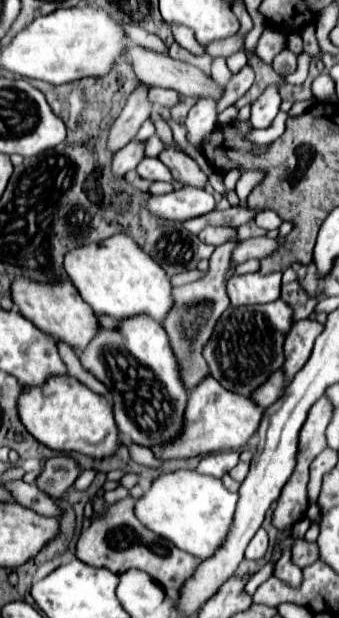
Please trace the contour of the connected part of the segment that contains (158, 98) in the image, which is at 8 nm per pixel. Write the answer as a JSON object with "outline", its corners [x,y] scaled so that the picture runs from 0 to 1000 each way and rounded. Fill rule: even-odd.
{"outline":[[[442,142],[437,146],[437,159],[460,175],[466,172],[507,175],[531,162],[531,152],[519,146],[496,146],[496,142]]]}

